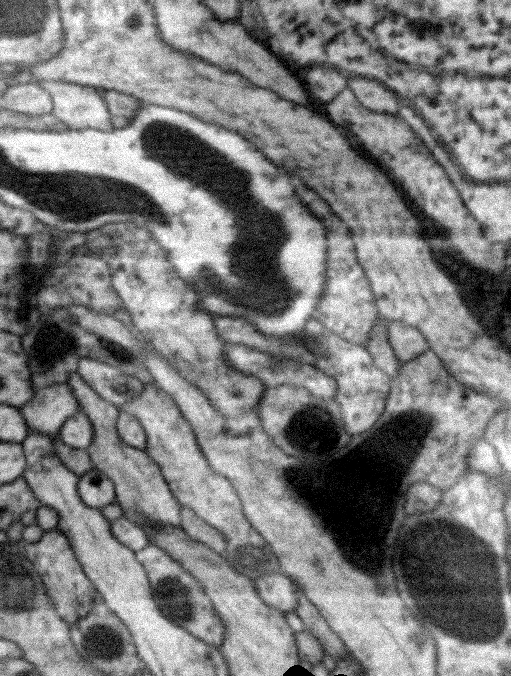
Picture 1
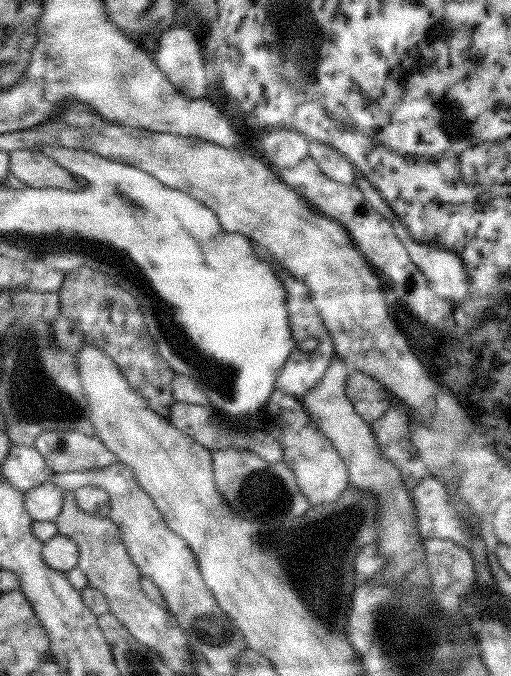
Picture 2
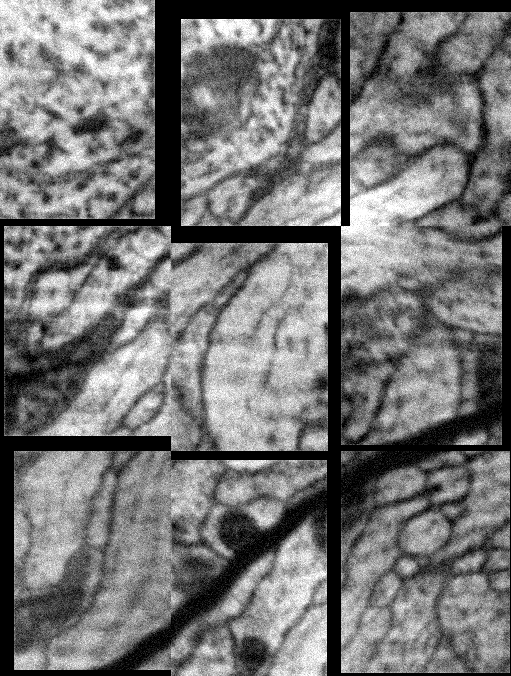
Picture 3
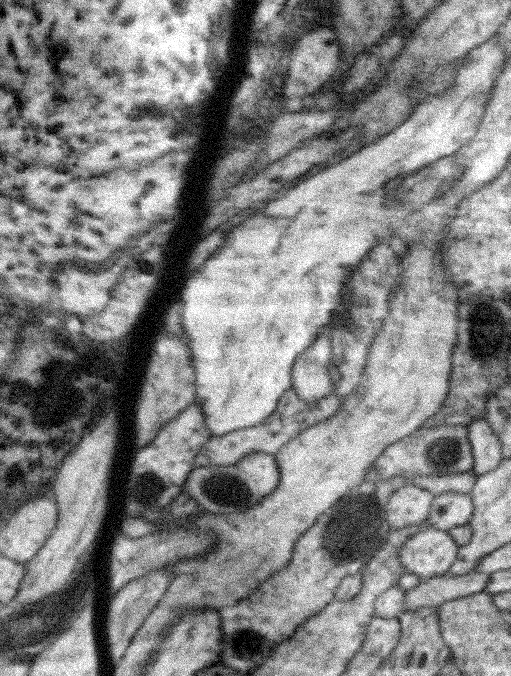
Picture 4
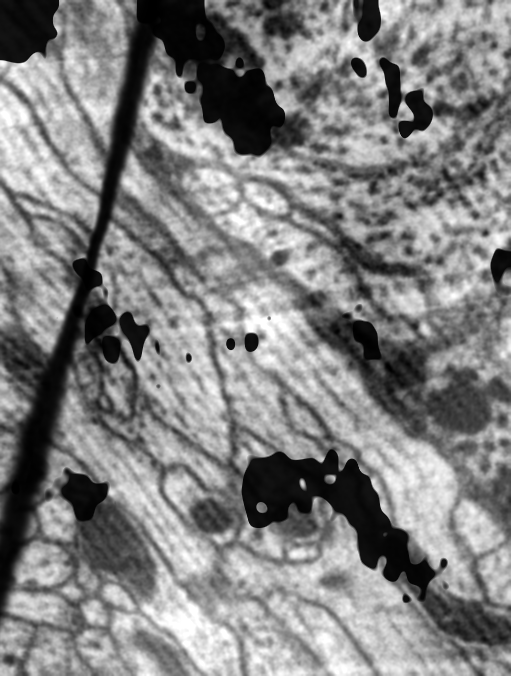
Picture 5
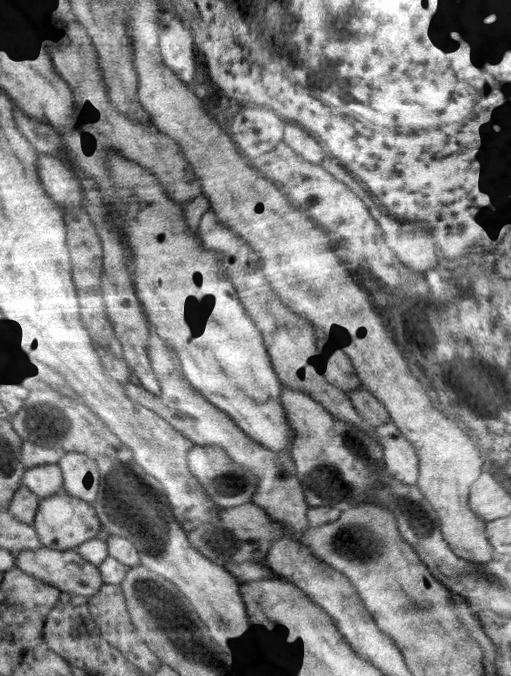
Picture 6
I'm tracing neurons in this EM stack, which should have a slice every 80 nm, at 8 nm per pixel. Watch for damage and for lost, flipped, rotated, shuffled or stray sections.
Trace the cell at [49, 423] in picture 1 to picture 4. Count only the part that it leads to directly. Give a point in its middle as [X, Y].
[484, 446]

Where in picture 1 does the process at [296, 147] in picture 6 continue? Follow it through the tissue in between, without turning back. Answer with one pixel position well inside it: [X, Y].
[374, 95]

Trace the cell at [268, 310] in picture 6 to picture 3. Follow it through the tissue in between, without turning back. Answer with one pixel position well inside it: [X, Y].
[150, 587]

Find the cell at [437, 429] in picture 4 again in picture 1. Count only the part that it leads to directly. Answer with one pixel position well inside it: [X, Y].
[113, 385]

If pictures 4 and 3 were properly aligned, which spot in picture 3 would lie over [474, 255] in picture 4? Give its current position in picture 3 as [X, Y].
[469, 289]

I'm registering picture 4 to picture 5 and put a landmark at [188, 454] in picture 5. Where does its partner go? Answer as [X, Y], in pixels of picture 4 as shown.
[243, 443]

